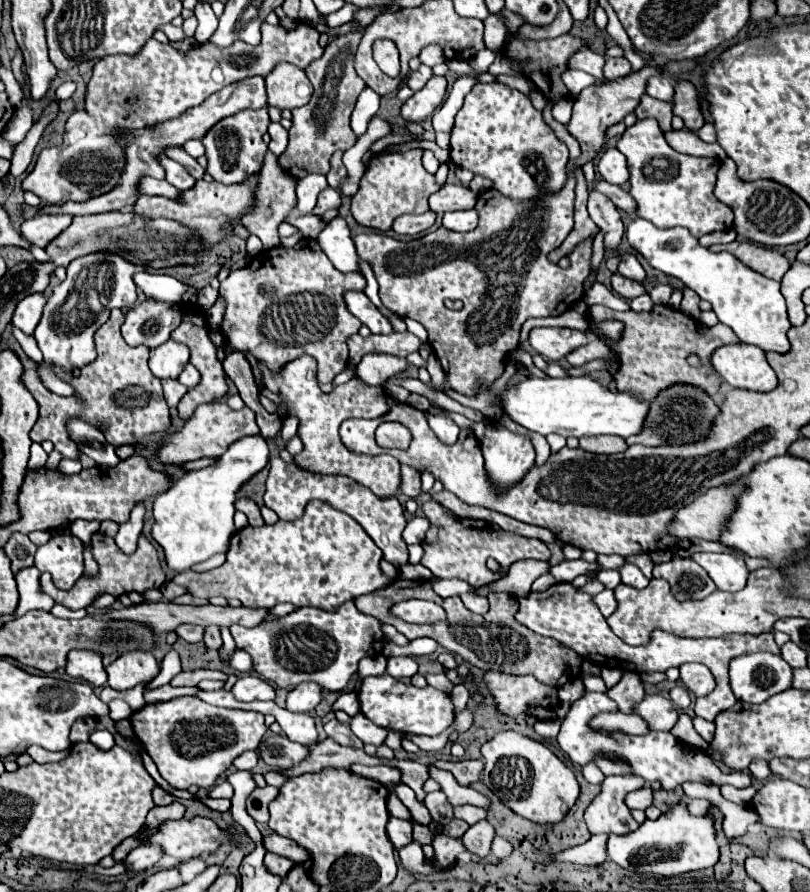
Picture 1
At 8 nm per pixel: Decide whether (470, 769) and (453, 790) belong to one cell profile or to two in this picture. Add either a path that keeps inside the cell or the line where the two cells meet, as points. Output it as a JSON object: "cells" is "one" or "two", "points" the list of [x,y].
{"cells":"two","points":[[434,765],[435,769],[445,770],[447,771],[447,773],[452,773],[452,776],[454,776],[455,781],[459,782],[462,786],[471,786]]}

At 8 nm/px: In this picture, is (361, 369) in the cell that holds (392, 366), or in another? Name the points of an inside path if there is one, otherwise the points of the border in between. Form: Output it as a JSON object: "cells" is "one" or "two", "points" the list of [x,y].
{"cells":"one","points":[[386,364]]}

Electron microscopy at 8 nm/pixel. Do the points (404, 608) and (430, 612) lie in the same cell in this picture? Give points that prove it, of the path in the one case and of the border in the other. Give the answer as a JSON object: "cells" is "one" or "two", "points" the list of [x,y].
{"cells":"one","points":[[418,606]]}

